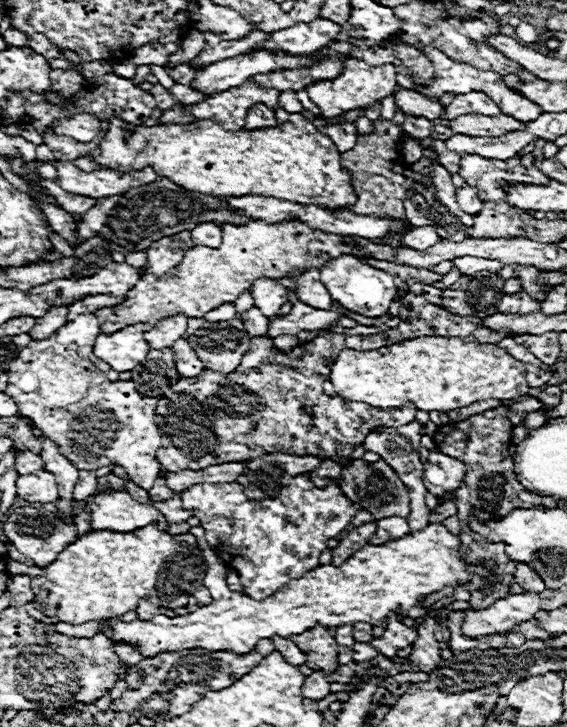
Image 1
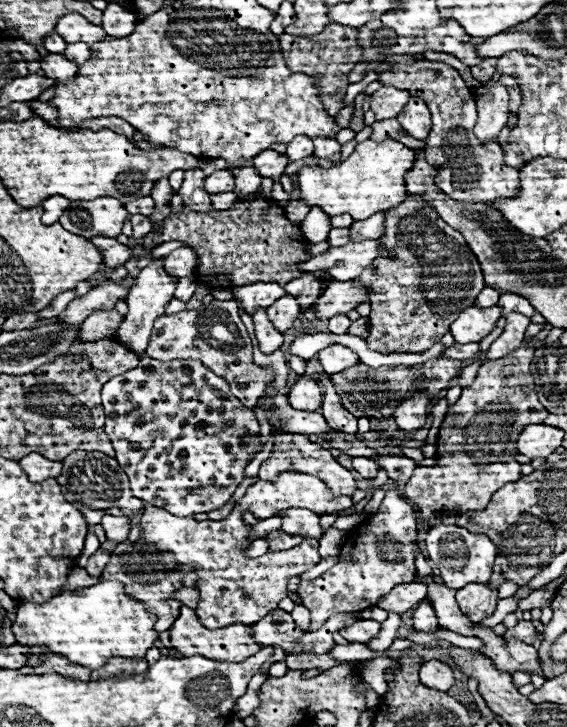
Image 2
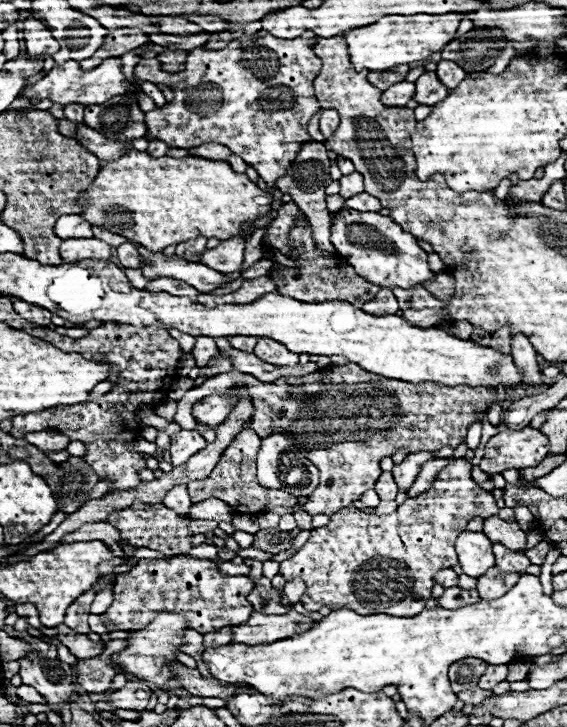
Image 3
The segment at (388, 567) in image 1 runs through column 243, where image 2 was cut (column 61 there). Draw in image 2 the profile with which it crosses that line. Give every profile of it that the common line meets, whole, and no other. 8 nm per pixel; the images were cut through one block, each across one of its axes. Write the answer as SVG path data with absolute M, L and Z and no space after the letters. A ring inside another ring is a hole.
M108 580L56 594L44 604L18 604L12 632L16 634L18 644L48 646L52 652L64 654L72 658L72 662L80 662L80 666L98 670L114 656L144 658L158 638L154 624L156 616L148 614L142 602L126 596L120 582Z

